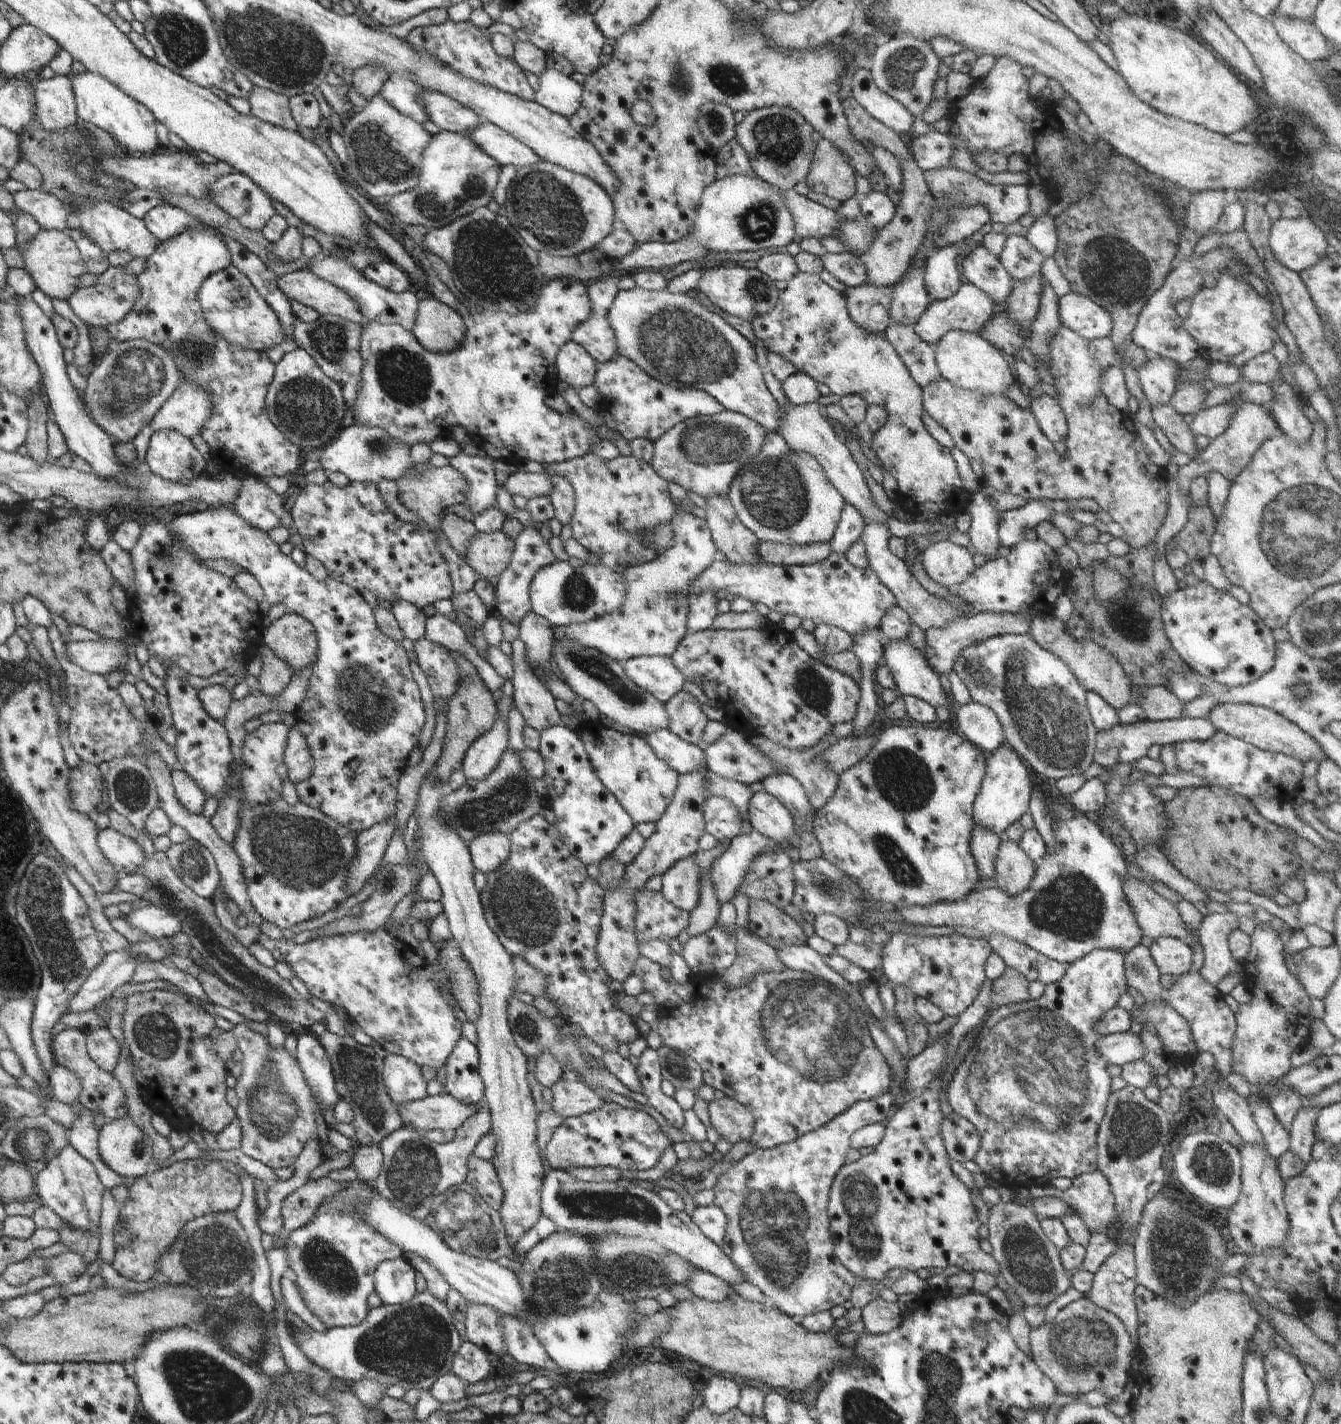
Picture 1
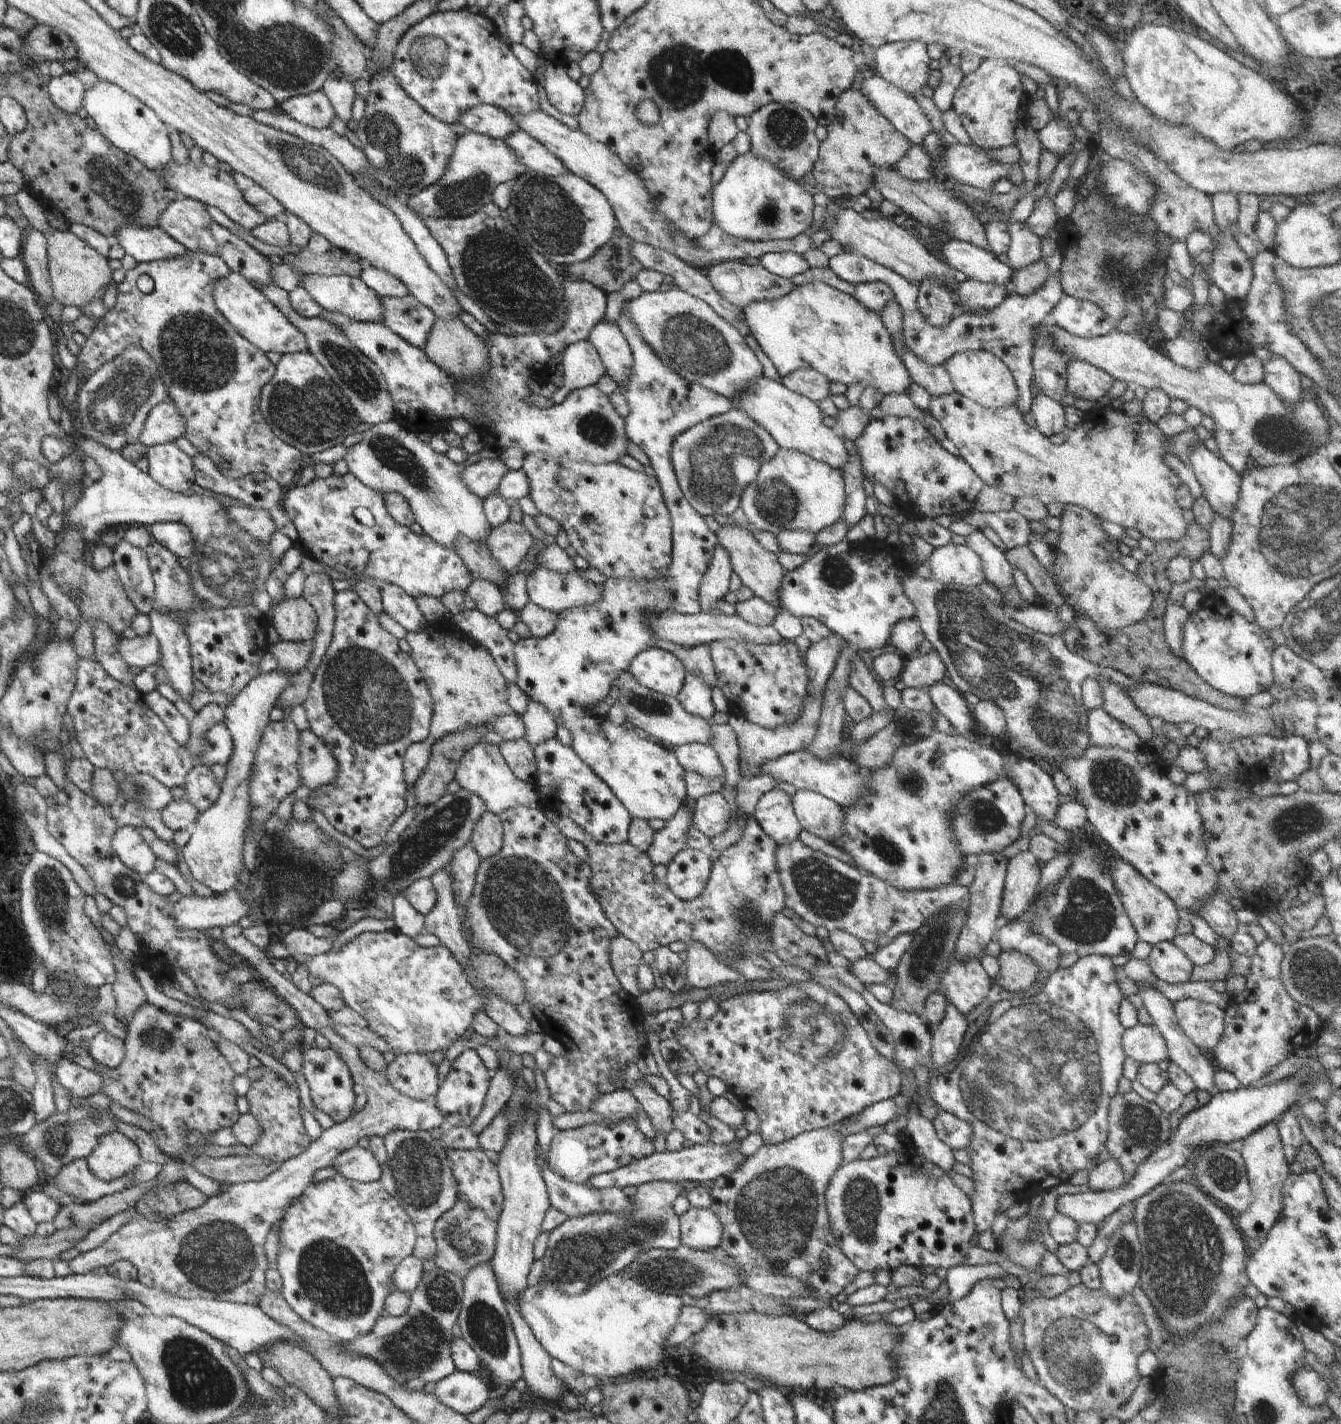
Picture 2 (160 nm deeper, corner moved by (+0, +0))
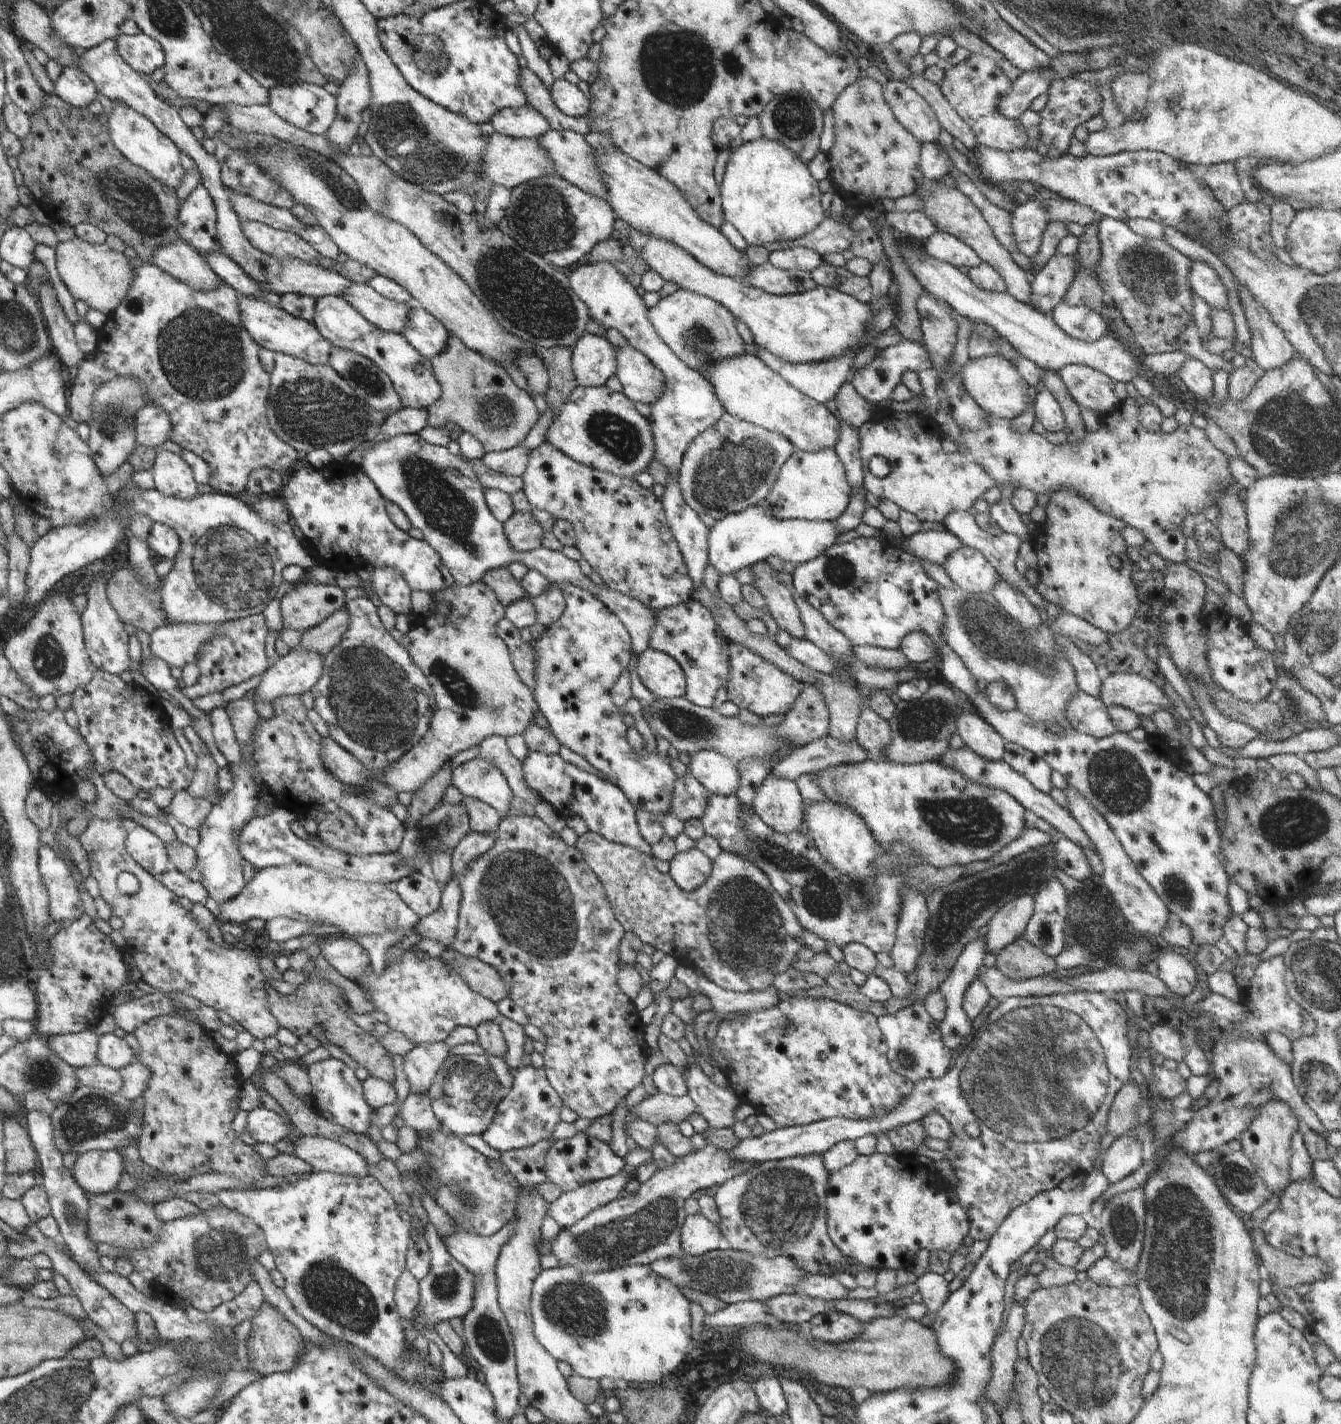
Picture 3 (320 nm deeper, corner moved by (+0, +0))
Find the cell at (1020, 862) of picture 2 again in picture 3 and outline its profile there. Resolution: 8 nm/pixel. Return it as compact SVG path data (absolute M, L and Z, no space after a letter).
M1029 895L1010 900L1000 908L986 927L989 953L996 955L1021 937L1033 915L1034 897Z

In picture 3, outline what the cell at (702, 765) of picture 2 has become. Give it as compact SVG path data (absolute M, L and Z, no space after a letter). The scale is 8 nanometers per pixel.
M700 750L690 755L690 773L711 794L731 796L738 790L740 776L728 758L713 751Z

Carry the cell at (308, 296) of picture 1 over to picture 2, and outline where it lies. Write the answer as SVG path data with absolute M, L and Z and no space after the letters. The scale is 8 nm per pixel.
M306 275L303 276L302 288L306 289L308 294L311 294L312 298L326 311L346 315L352 320L365 323L383 324L384 322L381 298L360 277Z

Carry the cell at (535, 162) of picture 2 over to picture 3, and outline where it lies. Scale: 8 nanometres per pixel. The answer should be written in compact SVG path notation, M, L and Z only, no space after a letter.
M548 130L546 134L542 134L540 138L536 138L540 142L540 146L546 150L552 166L554 166L555 176L560 176L562 179L570 182L573 186L598 196L602 200L608 201L608 194L606 194L606 184L604 184L604 176L598 170L598 162L594 158L594 150L590 144L582 138L582 135L572 132L570 130L554 131Z

